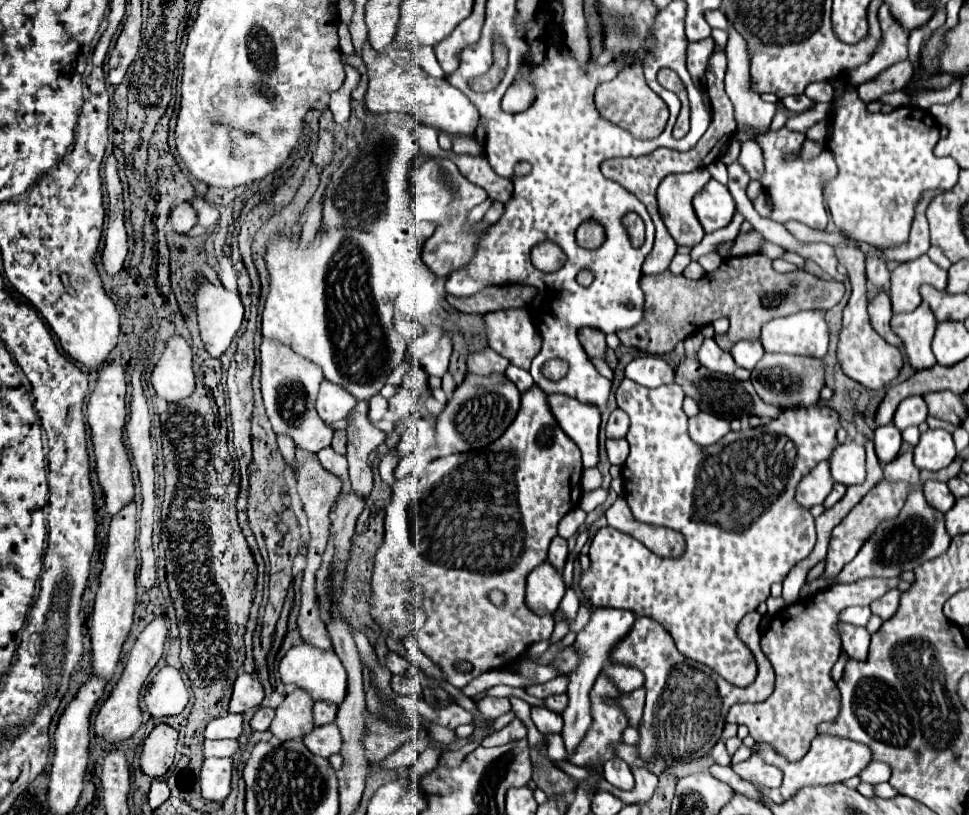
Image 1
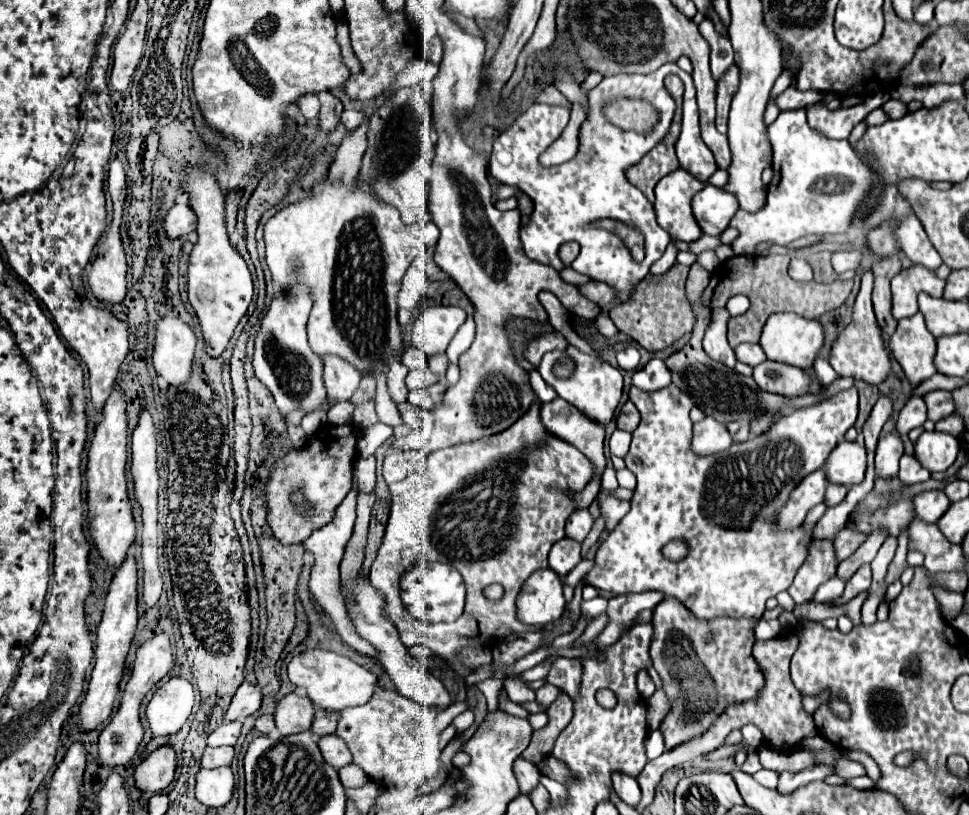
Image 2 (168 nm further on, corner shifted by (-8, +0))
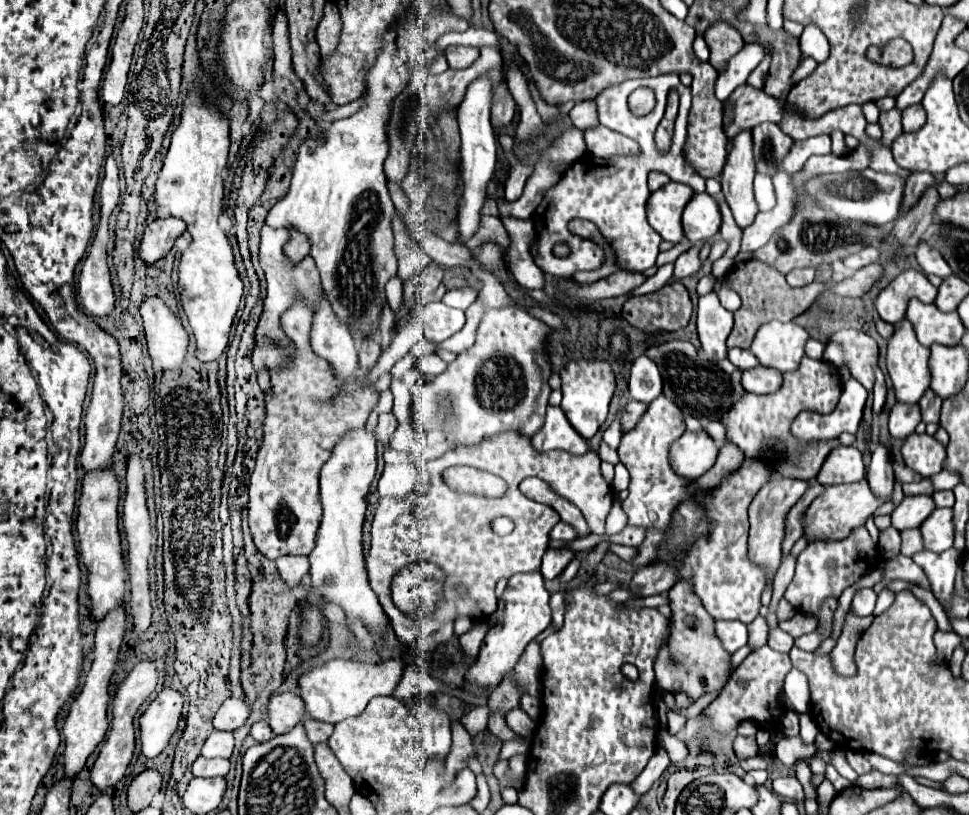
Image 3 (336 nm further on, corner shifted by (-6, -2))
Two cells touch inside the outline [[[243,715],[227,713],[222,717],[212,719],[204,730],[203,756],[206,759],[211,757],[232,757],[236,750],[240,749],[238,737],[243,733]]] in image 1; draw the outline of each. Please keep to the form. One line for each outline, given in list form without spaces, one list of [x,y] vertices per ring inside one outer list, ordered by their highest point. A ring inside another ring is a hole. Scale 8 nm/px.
[[[227,713],[222,717],[212,719],[204,730],[205,740],[238,739],[243,733],[243,715]]]
[[[236,739],[204,740],[203,756],[206,759],[211,757],[232,757],[236,750],[240,749]]]

